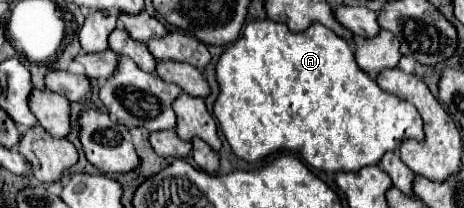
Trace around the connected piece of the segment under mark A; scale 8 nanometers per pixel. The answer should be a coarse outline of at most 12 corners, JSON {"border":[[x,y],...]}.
{"border":[[248,22],[220,54],[232,152],[358,172],[418,110],[350,44]]}

